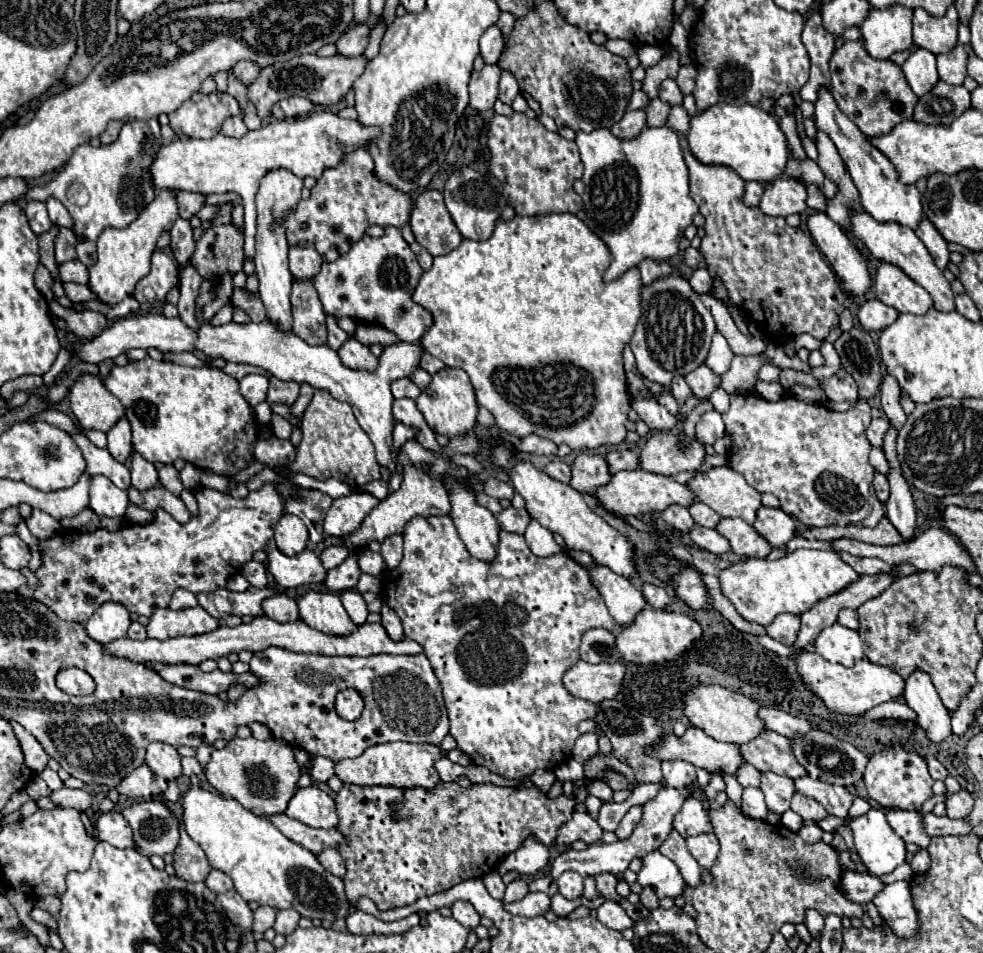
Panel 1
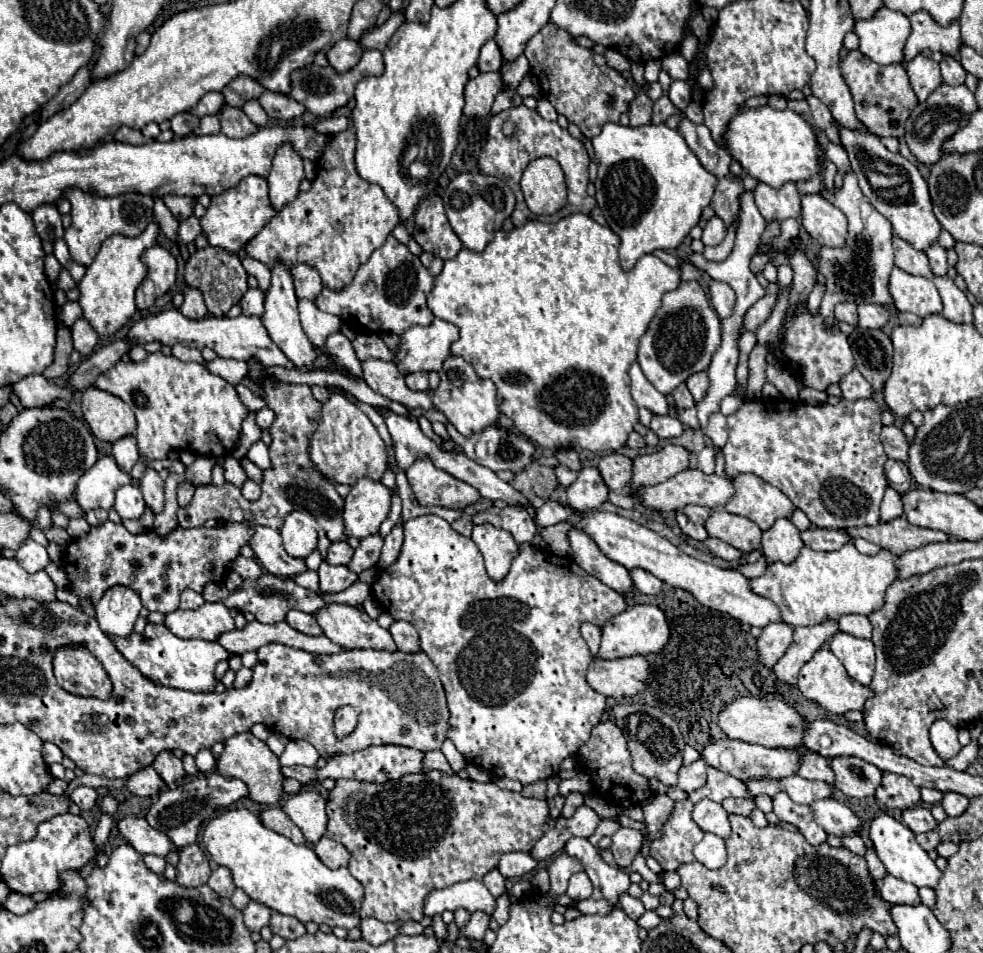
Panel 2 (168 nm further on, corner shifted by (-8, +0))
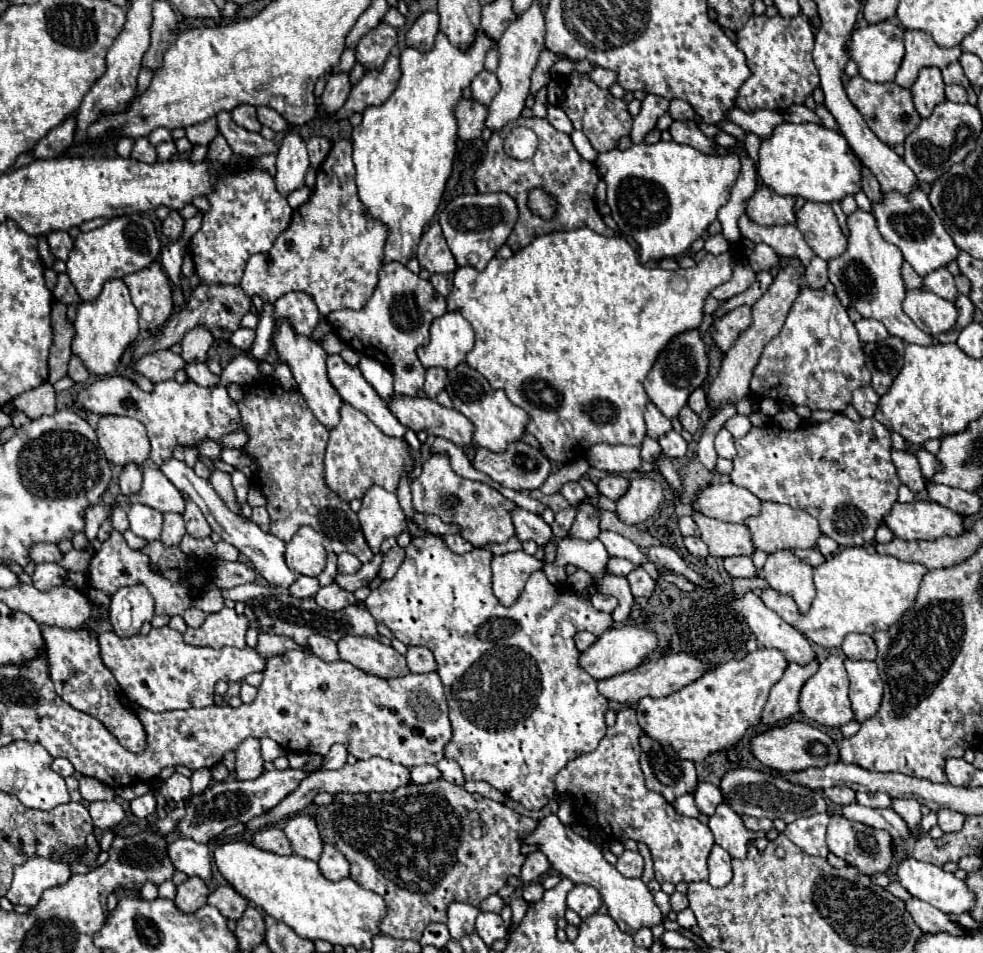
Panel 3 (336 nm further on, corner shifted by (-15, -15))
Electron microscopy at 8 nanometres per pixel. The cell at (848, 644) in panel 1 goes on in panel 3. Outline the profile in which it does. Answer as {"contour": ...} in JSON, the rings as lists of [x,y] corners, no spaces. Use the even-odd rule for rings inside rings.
{"contour":[[[845,659],[845,669],[851,681],[849,699],[857,721],[865,721],[879,711],[883,681],[879,677],[875,661],[853,661]]]}

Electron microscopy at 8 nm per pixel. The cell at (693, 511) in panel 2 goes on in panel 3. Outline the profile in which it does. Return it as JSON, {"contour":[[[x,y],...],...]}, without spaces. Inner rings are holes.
{"contour":[[[681,517],[681,519],[679,519],[679,531],[681,531],[683,537],[685,537],[685,535],[699,537],[699,527],[697,527],[697,523],[693,521],[693,517]]]}

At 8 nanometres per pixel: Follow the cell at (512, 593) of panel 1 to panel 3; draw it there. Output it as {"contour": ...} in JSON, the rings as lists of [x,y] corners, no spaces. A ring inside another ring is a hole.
{"contour":[[[423,535],[423,537],[415,537],[411,541],[411,545],[405,549],[405,561],[401,563],[399,571],[395,573],[393,579],[383,581],[377,589],[371,591],[371,595],[365,599],[367,611],[375,617],[377,623],[385,623],[391,633],[405,645],[421,645],[433,651],[435,661],[437,661],[437,673],[443,681],[445,687],[445,697],[449,701],[449,719],[451,719],[451,727],[453,727],[453,737],[449,741],[449,745],[445,747],[445,757],[455,759],[467,781],[487,781],[489,785],[493,785],[497,791],[501,791],[503,795],[519,801],[523,807],[535,811],[541,809],[549,803],[549,799],[553,799],[555,795],[555,775],[571,761],[577,759],[579,755],[587,755],[591,751],[595,751],[595,747],[599,745],[599,739],[603,739],[607,725],[605,725],[605,711],[609,707],[609,701],[597,691],[597,681],[579,665],[579,649],[575,647],[575,633],[579,631],[589,631],[593,635],[603,635],[603,631],[607,631],[609,627],[613,627],[613,617],[611,613],[603,613],[597,611],[593,607],[593,603],[581,595],[577,595],[573,589],[557,589],[553,583],[549,583],[547,575],[543,575],[543,571],[535,571],[529,581],[527,587],[524,587],[517,601],[509,606],[501,605],[497,601],[497,597],[491,591],[491,557],[493,553],[487,549],[473,549],[471,553],[465,555],[457,555],[453,553],[445,541],[439,535]]]}

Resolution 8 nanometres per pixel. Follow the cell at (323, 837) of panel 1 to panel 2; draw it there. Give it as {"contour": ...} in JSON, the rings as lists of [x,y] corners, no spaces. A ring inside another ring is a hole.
{"contour":[[[266,808],[260,814],[260,820],[266,828],[290,838],[294,844],[304,844],[304,836],[302,836],[300,828],[296,828],[296,824],[292,824],[292,820],[288,820],[288,816],[284,816],[282,808]]]}

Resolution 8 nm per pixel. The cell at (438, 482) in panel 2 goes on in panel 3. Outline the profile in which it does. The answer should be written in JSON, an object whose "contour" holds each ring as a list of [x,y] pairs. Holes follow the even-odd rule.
{"contour":[[[431,455],[423,463],[423,473],[411,483],[411,495],[413,507],[419,513],[431,513],[441,517],[445,523],[457,523],[463,529],[461,537],[473,543],[475,547],[483,547],[489,541],[505,543],[511,535],[515,535],[509,511],[517,505],[485,483],[469,481],[455,475],[447,455]]]}

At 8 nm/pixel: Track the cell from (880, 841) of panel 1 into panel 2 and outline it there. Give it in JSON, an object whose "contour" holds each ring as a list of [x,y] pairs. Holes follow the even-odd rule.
{"contour":[[[878,816],[874,818],[872,826],[870,826],[870,838],[874,842],[874,848],[876,848],[876,854],[878,858],[882,860],[882,864],[886,866],[888,874],[904,880],[904,882],[910,882],[918,888],[936,888],[942,872],[938,870],[938,866],[934,864],[934,860],[926,854],[926,850],[922,850],[916,840],[914,840],[914,832],[900,824],[900,820],[892,818],[892,816]]]}

